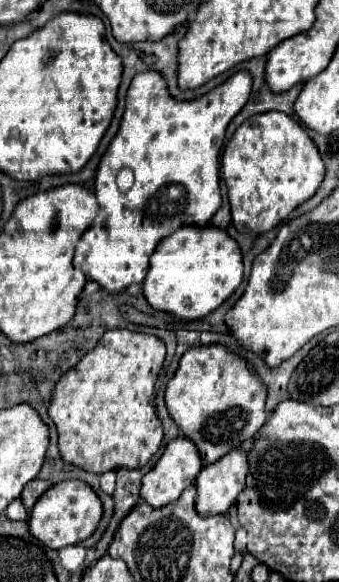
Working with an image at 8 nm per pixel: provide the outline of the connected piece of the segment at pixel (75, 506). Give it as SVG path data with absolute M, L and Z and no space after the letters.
M63 481L49 487L41 495L39 503L35 503L35 509L31 509L27 523L29 523L29 533L39 543L43 543L49 549L61 549L61 547L85 541L97 529L101 515L103 515L101 501L87 483Z

